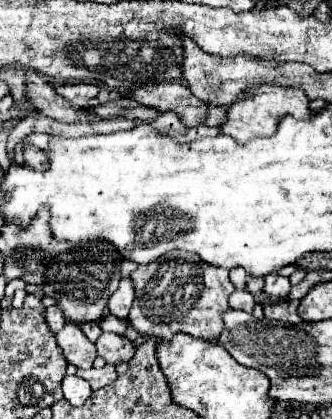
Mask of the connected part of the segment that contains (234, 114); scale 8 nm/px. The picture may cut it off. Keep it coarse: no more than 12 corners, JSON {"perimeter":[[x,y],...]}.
{"perimeter":[[258,86],[226,112],[236,142],[272,136],[282,116],[310,118],[298,88]]}

